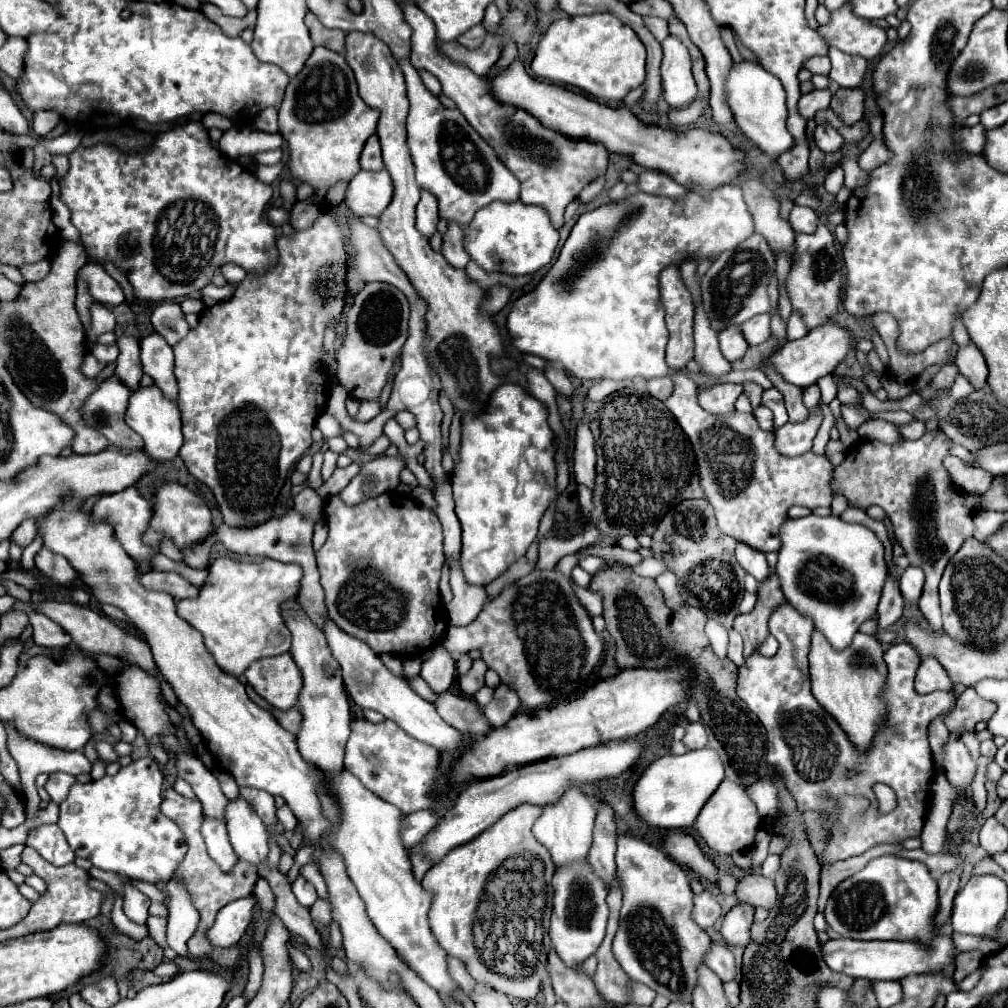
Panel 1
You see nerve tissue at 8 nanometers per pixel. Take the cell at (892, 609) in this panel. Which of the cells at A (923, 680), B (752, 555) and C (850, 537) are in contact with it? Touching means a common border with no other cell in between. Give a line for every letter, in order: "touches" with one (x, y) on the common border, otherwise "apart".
A: apart
B: apart
C: touches (881, 592)

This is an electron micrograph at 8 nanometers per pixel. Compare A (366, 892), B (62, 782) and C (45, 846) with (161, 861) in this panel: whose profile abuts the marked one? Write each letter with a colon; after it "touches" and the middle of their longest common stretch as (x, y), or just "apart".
A: apart
B: touches (68, 792)
C: touches (66, 839)

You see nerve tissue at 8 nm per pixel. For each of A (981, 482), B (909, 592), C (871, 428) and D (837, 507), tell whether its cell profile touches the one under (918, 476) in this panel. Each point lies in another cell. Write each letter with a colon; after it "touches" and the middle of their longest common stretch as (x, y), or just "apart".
A: touches (951, 475)
B: touches (923, 581)
C: touches (881, 440)
D: touches (844, 495)

